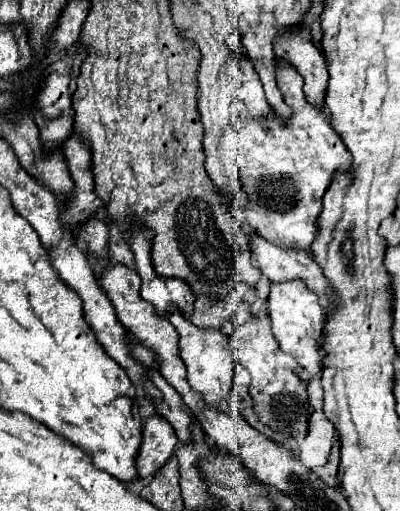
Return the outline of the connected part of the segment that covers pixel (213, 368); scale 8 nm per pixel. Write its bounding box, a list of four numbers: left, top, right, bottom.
[168,309,234,409]

